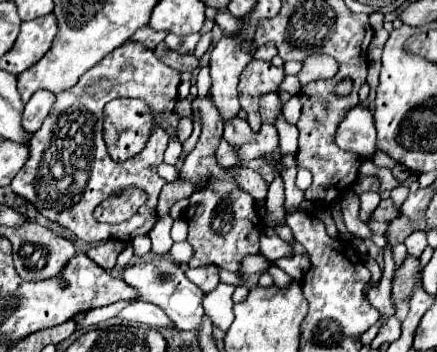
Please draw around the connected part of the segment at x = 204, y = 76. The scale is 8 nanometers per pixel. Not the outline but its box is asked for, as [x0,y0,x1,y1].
[196,66,211,96]

